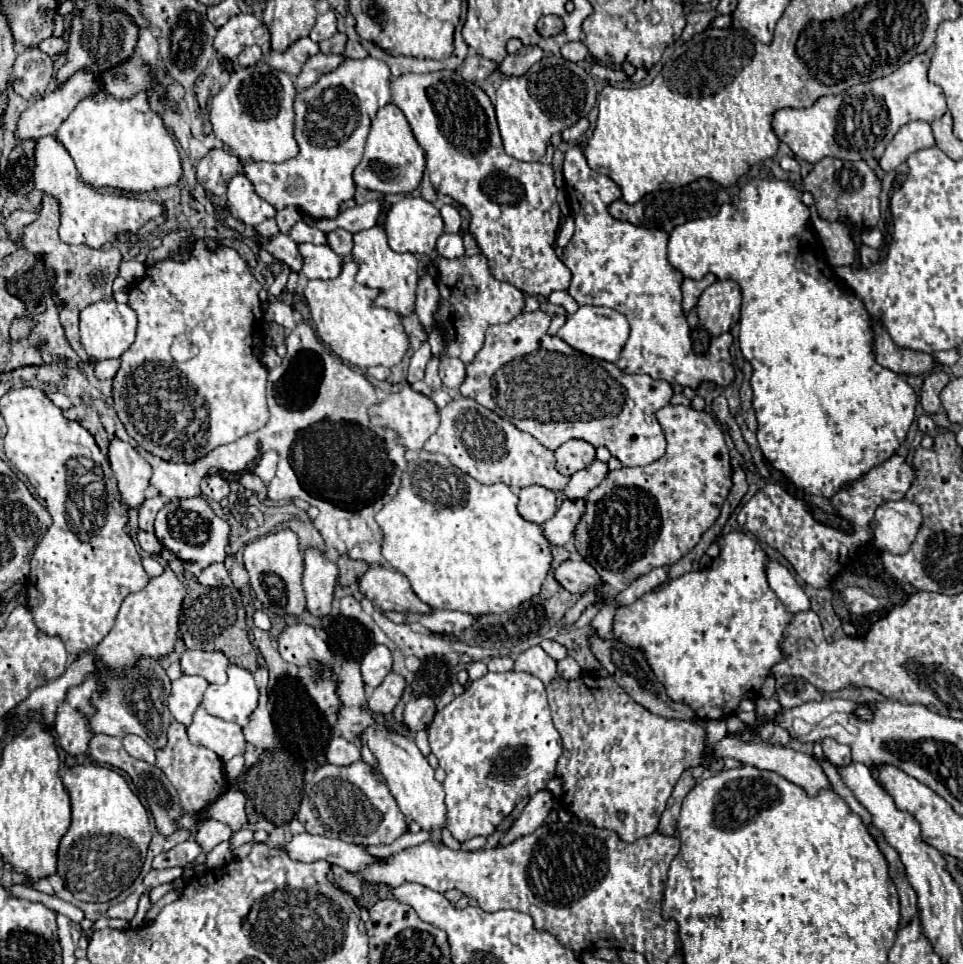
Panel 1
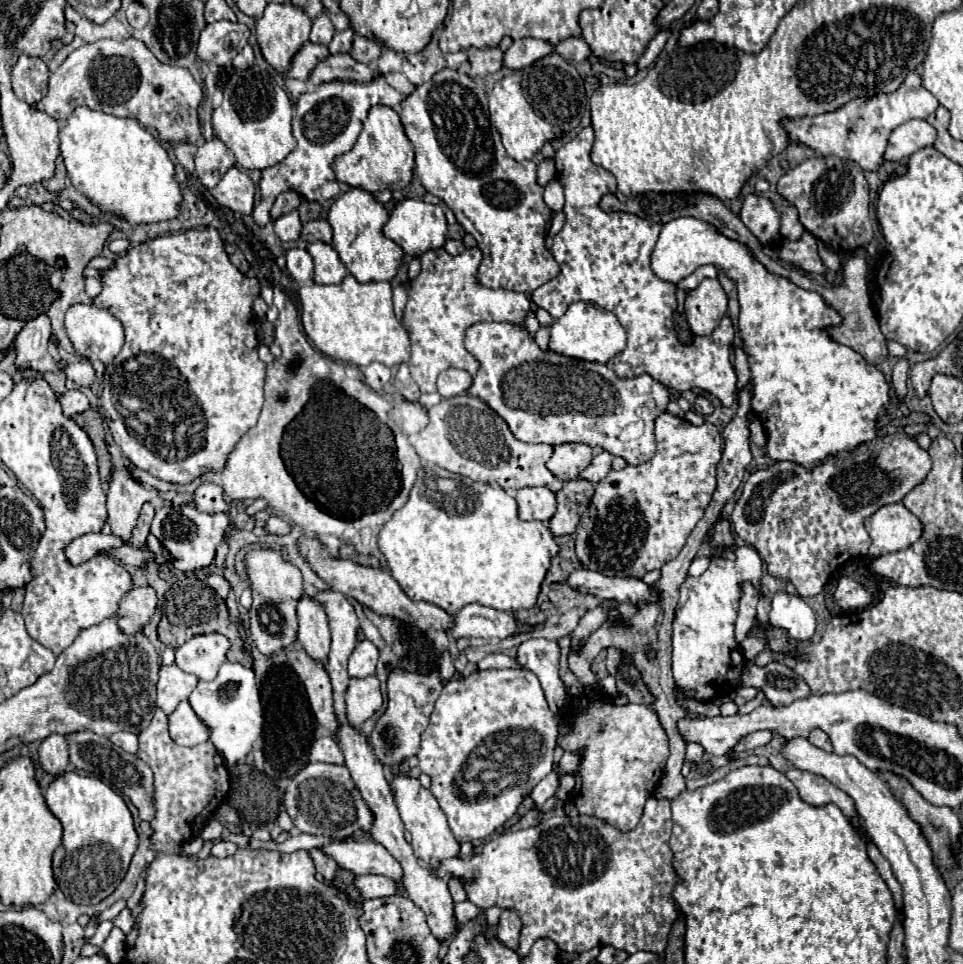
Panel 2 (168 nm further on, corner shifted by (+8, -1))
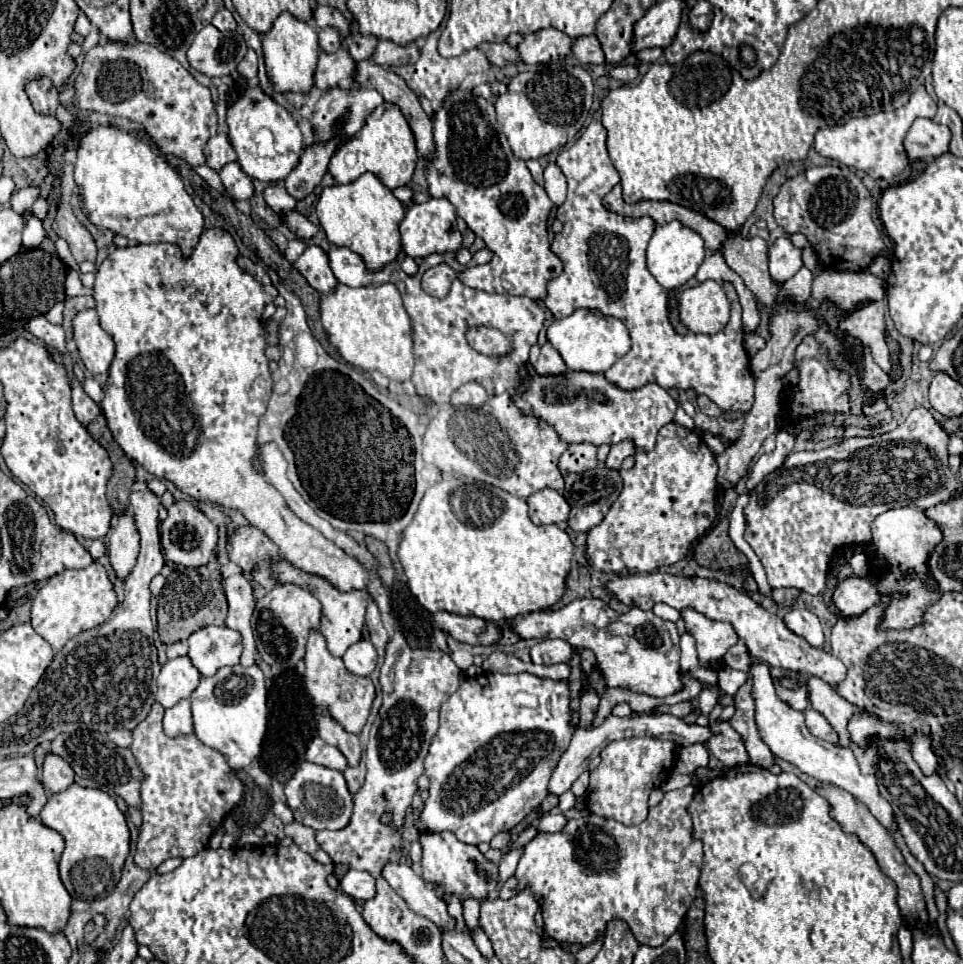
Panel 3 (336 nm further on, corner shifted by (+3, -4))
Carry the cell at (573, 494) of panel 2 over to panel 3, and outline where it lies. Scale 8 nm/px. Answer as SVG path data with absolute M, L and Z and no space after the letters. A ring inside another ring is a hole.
M599 465L591 471L585 471L585 473L569 473L563 479L565 479L565 493L563 495L565 495L565 501L571 505L571 513L569 513L567 523L573 531L587 533L595 525L599 525L603 521L605 513L609 511L609 507L613 505L613 501L623 491L623 479L621 479L619 471L609 469L605 465Z

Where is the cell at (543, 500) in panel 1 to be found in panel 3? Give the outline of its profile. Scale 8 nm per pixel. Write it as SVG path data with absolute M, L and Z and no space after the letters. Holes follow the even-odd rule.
M555 489L537 491L527 499L527 505L529 505L529 517L537 525L565 523L569 515L569 503Z

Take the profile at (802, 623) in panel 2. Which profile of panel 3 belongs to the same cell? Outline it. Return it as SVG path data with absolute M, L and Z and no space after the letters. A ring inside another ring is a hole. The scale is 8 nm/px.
M789 609L785 615L785 625L795 635L803 637L811 647L817 647L817 649L823 647L821 623L817 615L813 615L809 609Z

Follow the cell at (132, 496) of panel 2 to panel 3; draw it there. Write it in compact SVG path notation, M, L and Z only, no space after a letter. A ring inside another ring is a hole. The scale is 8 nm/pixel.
M127 509L127 513L117 517L115 527L109 533L109 563L115 571L115 575L125 581L129 573L133 571L139 555L139 539L137 529L133 527L133 513Z

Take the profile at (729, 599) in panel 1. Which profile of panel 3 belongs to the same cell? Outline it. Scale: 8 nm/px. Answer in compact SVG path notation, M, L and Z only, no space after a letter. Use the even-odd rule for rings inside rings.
M683 609L681 617L687 625L687 631L697 639L701 667L707 667L709 661L721 663L725 651L737 643L737 633L733 631L731 623L707 619L705 615L693 609Z

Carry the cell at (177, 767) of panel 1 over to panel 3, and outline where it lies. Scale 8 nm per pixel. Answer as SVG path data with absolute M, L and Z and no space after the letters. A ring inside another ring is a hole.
M153 703L149 715L131 731L131 733L133 733L133 743L131 743L131 747L129 747L131 753L133 753L133 757L135 757L135 761L137 761L137 765L139 765L139 769L143 771L143 777L145 777L145 779L141 781L141 815L143 815L143 823L141 823L141 827L139 827L137 847L135 847L135 855L133 855L133 863L135 863L139 869L145 869L145 871L155 871L163 861L167 861L167 859L171 859L171 857L193 857L193 855L197 855L199 851L203 851L203 849L207 847L211 835L213 835L213 833L219 829L219 825L223 823L225 815L239 803L239 799L241 799L241 795L243 795L243 783L237 779L235 771L225 763L225 759L223 759L221 753L217 753L217 751L205 747L193 733L191 733L191 735L179 735L179 737L167 737L167 735L163 733L163 725L161 725L163 711L165 711L165 709L161 707L161 703Z

